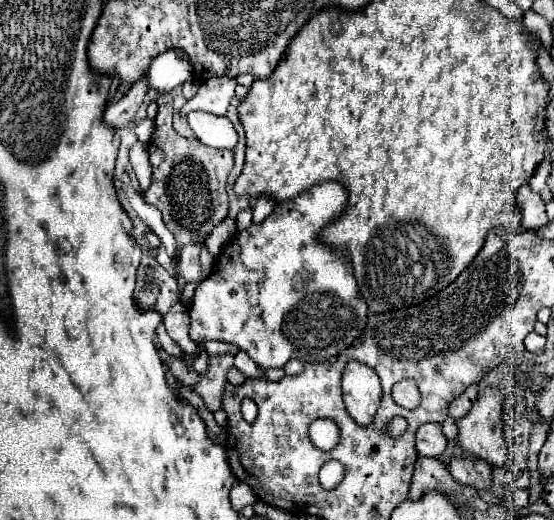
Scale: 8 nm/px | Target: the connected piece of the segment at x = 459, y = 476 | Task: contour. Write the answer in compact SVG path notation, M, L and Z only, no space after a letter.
M452 458L450 462L444 462L448 472L454 476L454 480L474 486L476 490L486 490L492 484L490 464L484 460L470 460L470 458Z

